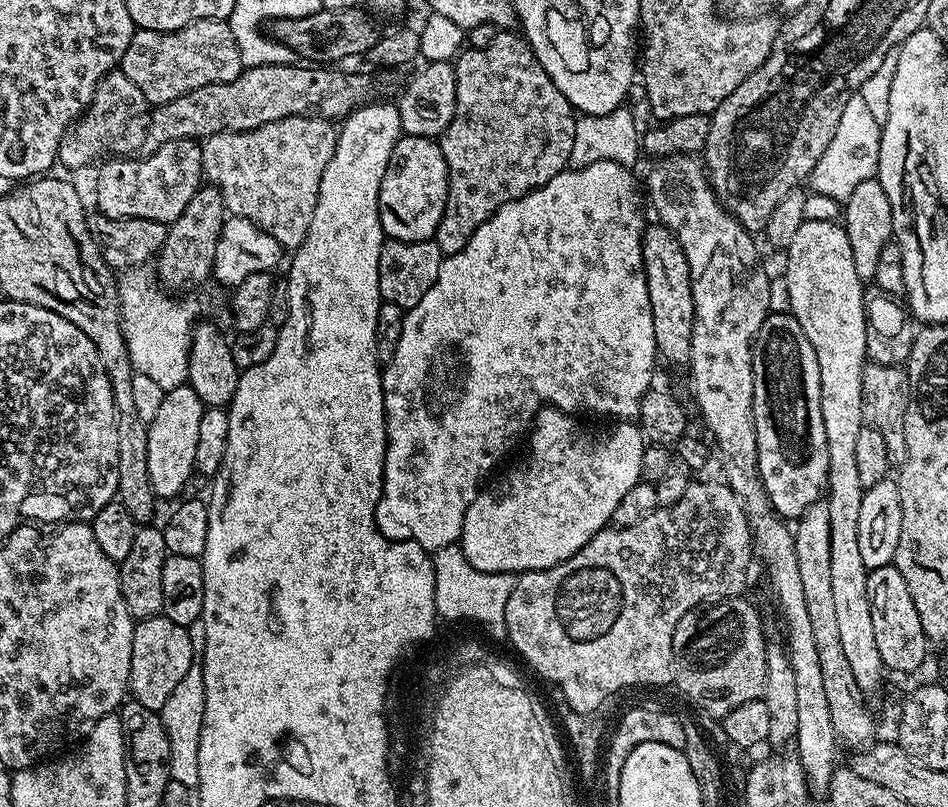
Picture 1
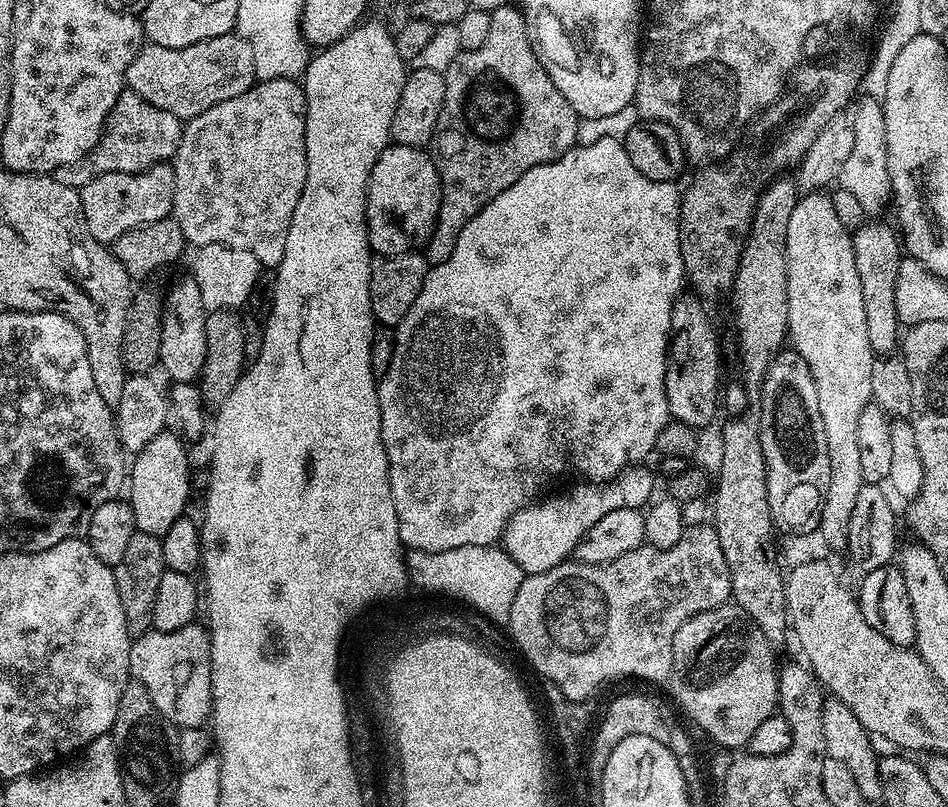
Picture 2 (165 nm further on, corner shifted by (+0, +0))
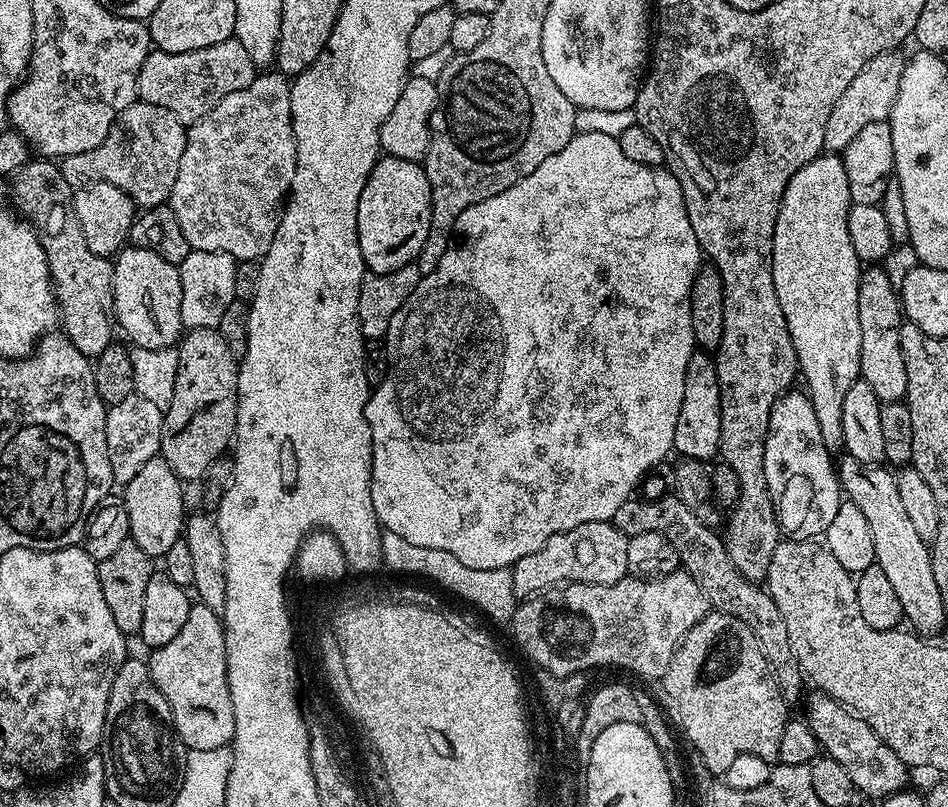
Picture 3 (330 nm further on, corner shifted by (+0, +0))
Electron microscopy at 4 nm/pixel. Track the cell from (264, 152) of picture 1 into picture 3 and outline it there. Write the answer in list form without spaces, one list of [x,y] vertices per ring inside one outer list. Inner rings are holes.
[[[264,70],[255,76],[246,86],[246,90],[234,90],[234,94],[226,94],[218,106],[200,119],[197,124],[187,129],[186,146],[182,150],[182,162],[178,162],[178,178],[174,178],[174,190],[168,195],[168,204],[174,210],[174,218],[178,218],[178,226],[182,226],[182,234],[186,234],[189,249],[198,252],[225,252],[236,261],[260,260],[270,250],[270,242],[274,242],[274,234],[278,230],[280,214],[284,210],[288,193],[292,191],[294,170],[296,169],[296,139],[290,114],[290,94],[292,85],[289,77],[279,70]]]

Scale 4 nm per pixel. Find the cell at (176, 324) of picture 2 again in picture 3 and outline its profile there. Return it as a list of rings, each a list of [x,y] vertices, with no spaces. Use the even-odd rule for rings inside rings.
[[[135,246],[116,253],[112,265],[112,293],[119,331],[124,331],[137,348],[171,348],[185,331],[182,322],[182,278],[179,267],[166,258]]]

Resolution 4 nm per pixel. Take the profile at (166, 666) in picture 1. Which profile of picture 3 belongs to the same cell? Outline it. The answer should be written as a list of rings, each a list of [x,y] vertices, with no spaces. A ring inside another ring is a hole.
[[[199,602],[193,603],[190,614],[178,635],[166,646],[151,649],[146,663],[154,678],[154,686],[162,690],[162,698],[170,706],[172,726],[188,750],[218,750],[231,745],[234,734],[234,706],[230,702],[226,638],[221,613]]]

